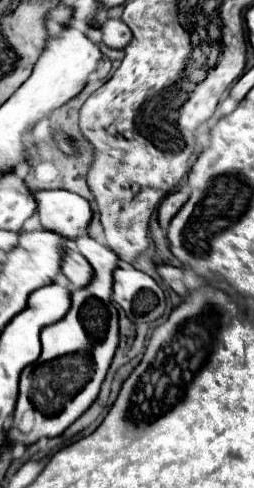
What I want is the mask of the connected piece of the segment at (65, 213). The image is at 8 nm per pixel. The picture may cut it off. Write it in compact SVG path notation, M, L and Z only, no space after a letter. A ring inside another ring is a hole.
M33 191L37 201L39 221L45 229L55 231L67 239L83 233L91 221L89 203L69 191Z

